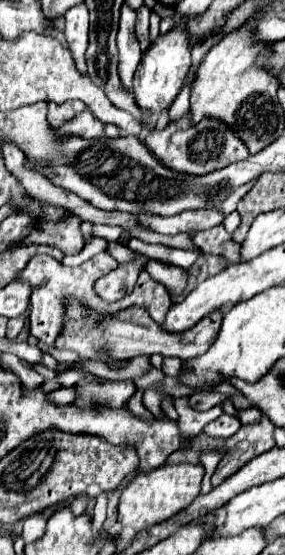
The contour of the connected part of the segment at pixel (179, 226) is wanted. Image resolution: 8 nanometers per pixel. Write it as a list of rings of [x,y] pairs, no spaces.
[[[206,206],[198,210],[184,210],[176,216],[156,216],[156,214],[136,214],[136,220],[140,226],[160,232],[160,234],[178,234],[178,232],[190,232],[190,230],[206,230],[224,220],[222,208]]]

